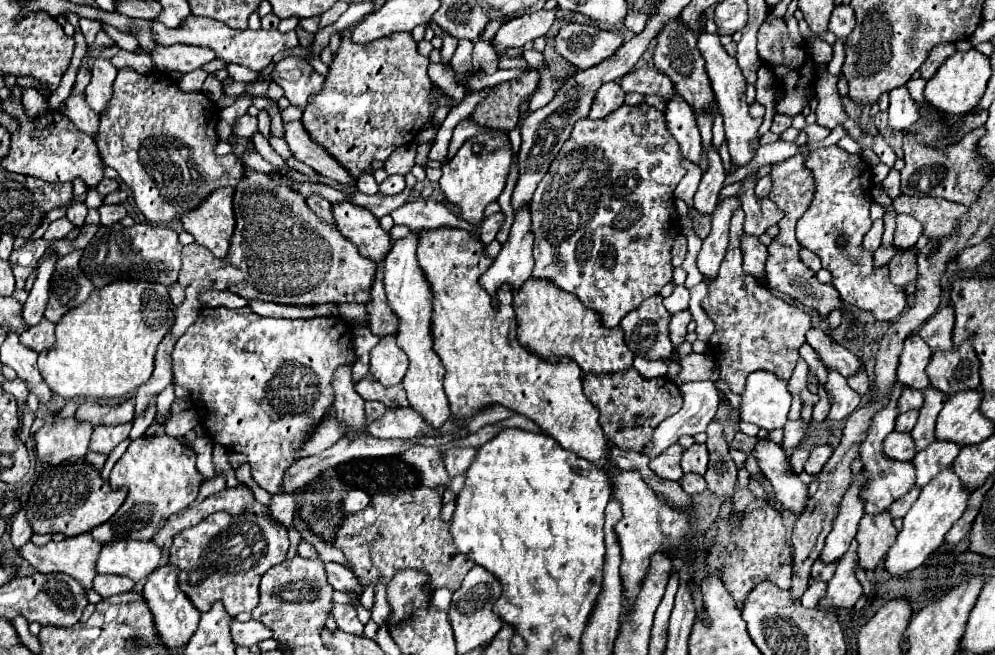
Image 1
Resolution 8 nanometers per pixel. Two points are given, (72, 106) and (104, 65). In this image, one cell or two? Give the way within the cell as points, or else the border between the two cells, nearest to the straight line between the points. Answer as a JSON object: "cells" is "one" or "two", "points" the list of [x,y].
{"cells":"two","points":[[90,66],[91,80],[85,89],[85,99],[88,103],[88,106],[90,106],[90,108],[100,117]]}

